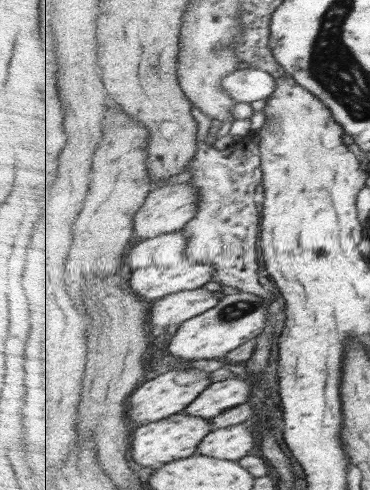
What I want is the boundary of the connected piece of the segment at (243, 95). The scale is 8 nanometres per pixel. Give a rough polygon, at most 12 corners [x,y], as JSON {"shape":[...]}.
{"shape":[[261,69],[222,78],[239,103],[269,98],[276,80]]}

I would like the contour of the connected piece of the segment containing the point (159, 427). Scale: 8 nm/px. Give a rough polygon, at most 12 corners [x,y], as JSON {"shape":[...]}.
{"shape":[[181,412],[132,432],[133,462],[197,454],[211,418]]}

